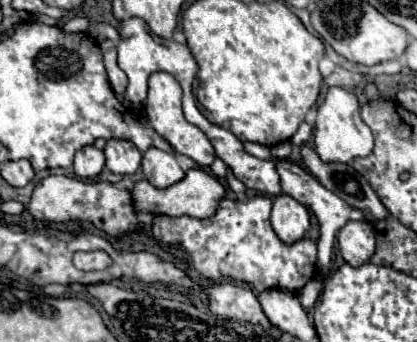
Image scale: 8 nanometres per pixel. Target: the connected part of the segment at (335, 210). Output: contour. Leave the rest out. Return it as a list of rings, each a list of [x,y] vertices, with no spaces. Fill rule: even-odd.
[[[278,160],[276,162],[276,172],[280,176],[280,184],[282,184],[282,192],[284,194],[290,194],[292,198],[296,198],[298,202],[302,202],[304,206],[308,206],[318,222],[320,222],[320,240],[318,240],[318,268],[322,272],[322,276],[328,276],[330,274],[330,266],[332,266],[332,244],[334,244],[334,236],[336,232],[350,220],[366,220],[364,214],[358,210],[358,208],[352,208],[350,204],[346,204],[342,198],[338,198],[334,192],[326,190],[312,174],[308,174],[304,168],[300,168],[298,164],[294,162],[288,162],[288,160]]]

